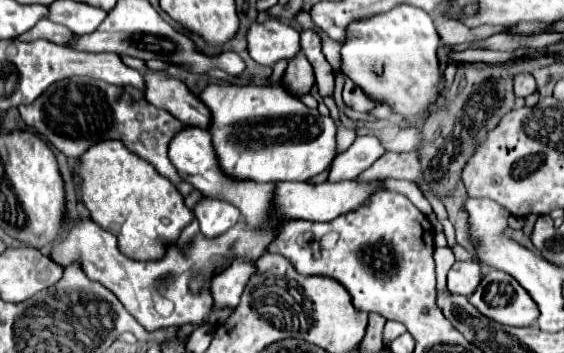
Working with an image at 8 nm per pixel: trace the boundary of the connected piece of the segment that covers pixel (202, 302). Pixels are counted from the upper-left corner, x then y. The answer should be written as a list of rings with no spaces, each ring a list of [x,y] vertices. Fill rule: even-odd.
[[[88,220],[88,222],[78,222],[76,226],[70,228],[68,236],[58,240],[52,248],[52,258],[66,266],[72,260],[80,260],[84,266],[84,272],[88,274],[90,280],[96,280],[100,284],[104,284],[108,290],[112,290],[116,294],[116,298],[126,306],[126,310],[146,328],[146,330],[156,330],[156,328],[168,328],[168,326],[184,326],[184,324],[192,324],[192,326],[202,326],[208,320],[216,318],[216,324],[222,324],[232,312],[234,308],[216,308],[214,310],[214,302],[210,300],[210,292],[202,292],[202,294],[190,294],[188,290],[188,282],[198,274],[204,272],[206,276],[212,274],[216,268],[220,268],[220,264],[230,258],[258,258],[264,248],[272,242],[274,238],[274,230],[266,228],[262,232],[252,232],[250,226],[246,222],[238,222],[230,232],[218,236],[218,238],[204,238],[202,234],[196,236],[196,240],[186,248],[184,254],[178,252],[176,244],[172,244],[166,250],[166,256],[158,262],[138,262],[138,260],[130,260],[128,256],[124,256],[114,240],[114,234],[102,230],[96,222]],[[152,288],[158,288],[158,292],[162,296],[166,296],[172,304],[174,304],[174,312],[170,312],[168,316],[162,316],[156,312],[154,308],[154,300],[152,300]]]

